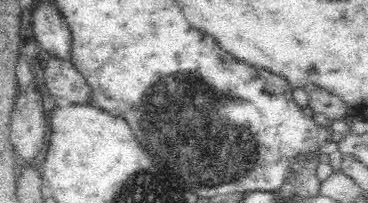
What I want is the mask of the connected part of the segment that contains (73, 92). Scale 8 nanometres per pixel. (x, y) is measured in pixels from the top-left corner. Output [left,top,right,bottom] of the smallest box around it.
[45,56,88,103]

